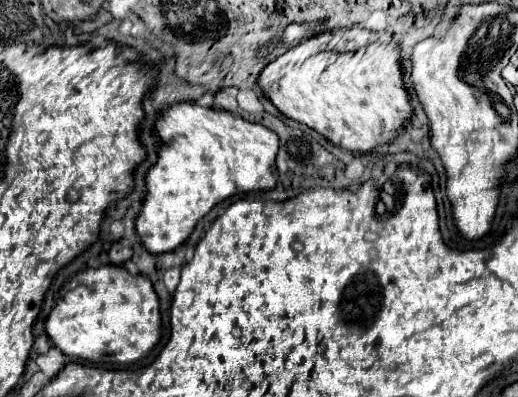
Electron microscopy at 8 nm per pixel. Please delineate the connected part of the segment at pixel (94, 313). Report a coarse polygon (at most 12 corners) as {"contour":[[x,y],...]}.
{"contour":[[124,267],[86,269],[46,319],[54,347],[138,363],[160,301]]}

